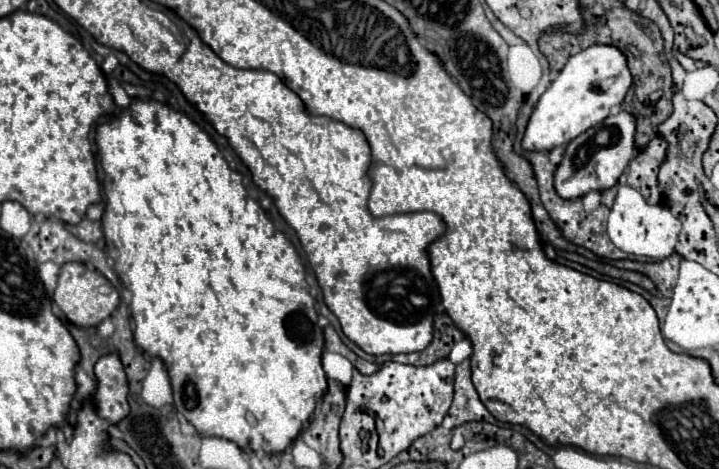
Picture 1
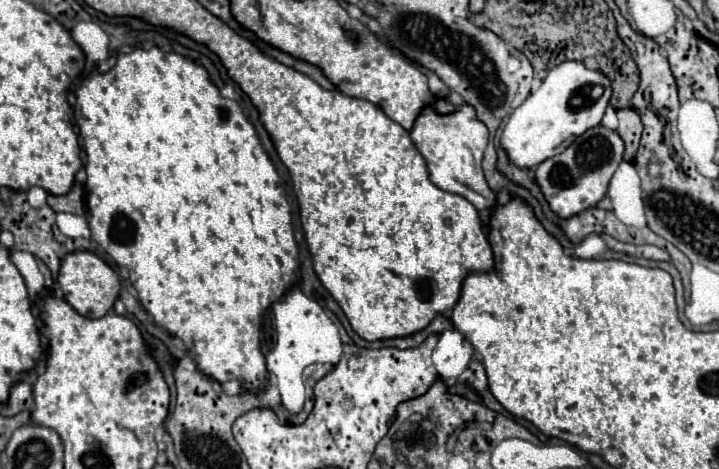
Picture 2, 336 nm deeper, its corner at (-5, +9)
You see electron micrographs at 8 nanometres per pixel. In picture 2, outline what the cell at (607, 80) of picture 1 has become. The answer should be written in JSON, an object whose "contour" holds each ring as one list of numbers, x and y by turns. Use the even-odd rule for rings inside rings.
{"contour":[[567,60,563,64,559,64,557,68,553,68,547,78,543,80,543,84,539,86,539,90,535,90,533,94,527,96,527,100,509,116,509,122,501,134,501,148,507,152,509,162,513,166,519,166,523,170,535,168,539,166,543,160,553,158,555,156,555,148,559,144,563,144,569,138,577,138,583,132,587,132,589,128,599,126,605,108,609,104,611,98,611,82,607,76,603,76,599,70,587,70,583,62,575,62,575,60]]}

